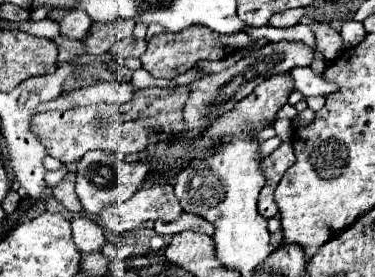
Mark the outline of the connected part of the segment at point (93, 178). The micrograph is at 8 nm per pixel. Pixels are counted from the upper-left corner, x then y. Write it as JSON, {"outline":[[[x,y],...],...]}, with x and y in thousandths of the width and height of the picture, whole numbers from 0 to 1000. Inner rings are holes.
{"outline":[[[248,542],[248,549],[227,556],[205,585],[205,657],[200,657],[205,708],[211,708],[227,765],[232,773],[259,773],[275,744],[344,722],[371,686],[371,671],[381,664],[397,606],[403,606],[397,585],[371,585],[371,592],[317,585],[317,570],[301,549]]]}

